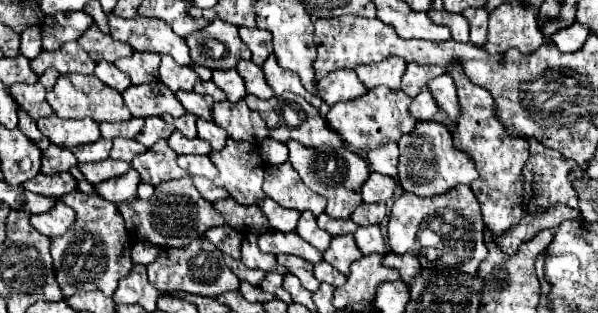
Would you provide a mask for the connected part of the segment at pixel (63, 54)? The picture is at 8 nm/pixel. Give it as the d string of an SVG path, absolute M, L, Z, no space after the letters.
M70 41L54 53L42 51L36 59L30 61L30 67L36 75L42 75L48 67L56 67L60 73L92 73L96 63L76 41Z

